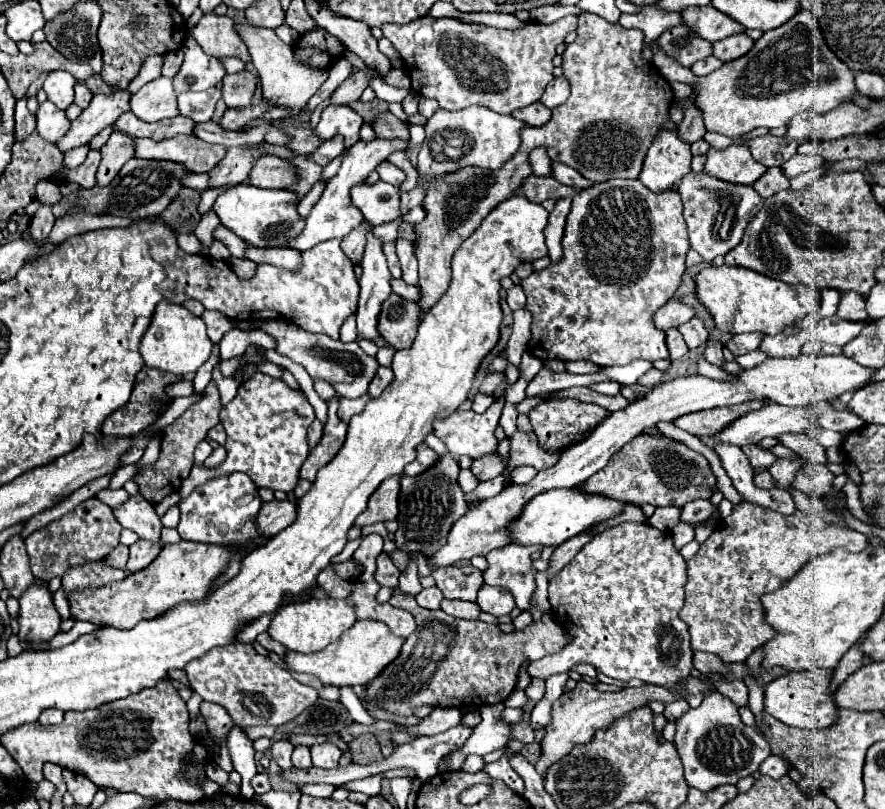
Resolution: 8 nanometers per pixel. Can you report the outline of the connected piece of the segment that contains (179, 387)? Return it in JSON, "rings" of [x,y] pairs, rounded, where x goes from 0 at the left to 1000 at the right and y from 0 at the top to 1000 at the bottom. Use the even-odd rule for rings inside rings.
{"rings":[[[201,471],[201,473],[194,473],[185,481],[185,486],[192,491],[192,493],[199,493],[199,491],[208,491],[208,488],[217,488],[219,486],[219,478],[217,478],[217,471]]]}

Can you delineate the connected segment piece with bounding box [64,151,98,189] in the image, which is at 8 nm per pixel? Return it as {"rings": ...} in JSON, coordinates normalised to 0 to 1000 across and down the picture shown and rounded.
{"rings":[[[102,187],[97,199],[88,209],[77,211],[72,216],[72,224],[84,224],[90,231],[102,234],[102,231],[108,229],[108,209],[111,209],[111,187]]]}

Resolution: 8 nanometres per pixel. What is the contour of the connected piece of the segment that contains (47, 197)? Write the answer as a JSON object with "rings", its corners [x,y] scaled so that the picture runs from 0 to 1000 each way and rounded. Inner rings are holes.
{"rings":[[[45,224],[41,229],[41,246],[59,253],[59,251],[66,251],[70,246],[70,241],[68,241],[68,234],[61,224]]]}

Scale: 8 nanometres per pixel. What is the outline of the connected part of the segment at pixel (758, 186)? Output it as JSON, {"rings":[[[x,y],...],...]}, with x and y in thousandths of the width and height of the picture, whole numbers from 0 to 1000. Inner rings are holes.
{"rings":[[[870,206],[850,231],[866,246],[884,234],[893,234],[893,221],[888,219],[888,214],[881,206]]]}

